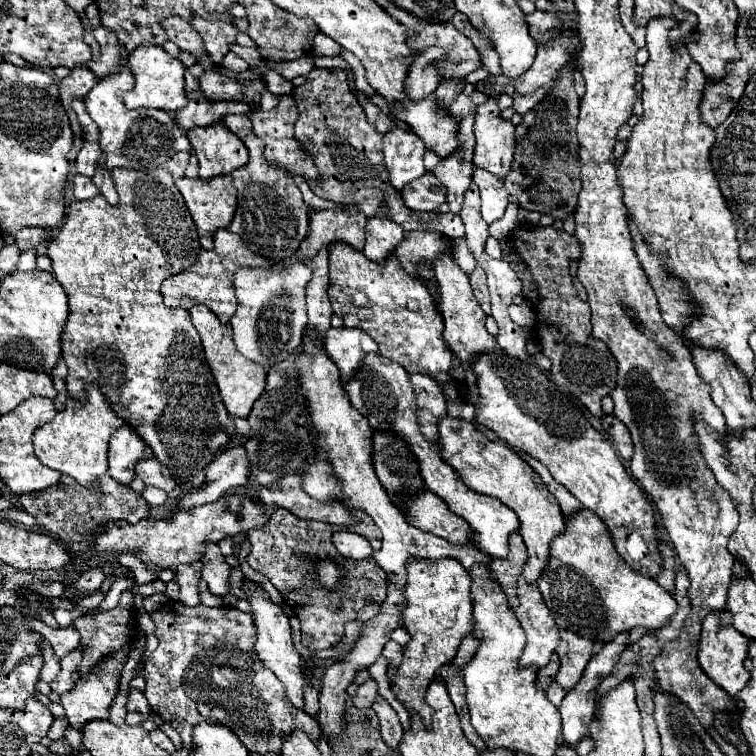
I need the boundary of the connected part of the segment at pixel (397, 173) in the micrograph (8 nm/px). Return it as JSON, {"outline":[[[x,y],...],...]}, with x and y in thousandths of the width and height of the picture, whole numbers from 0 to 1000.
{"outline":[[[520,169],[517,175],[509,175],[507,201],[515,238],[525,251],[533,251],[538,241],[562,230],[562,190],[546,175],[538,175],[533,169]]]}

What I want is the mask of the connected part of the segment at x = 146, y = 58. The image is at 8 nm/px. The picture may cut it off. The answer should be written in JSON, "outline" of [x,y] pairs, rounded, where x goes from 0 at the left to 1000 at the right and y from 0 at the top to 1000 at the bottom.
{"outline":[[[187,58],[181,66],[176,66],[168,77],[173,93],[176,93],[176,103],[179,103],[179,114],[173,122],[165,124],[165,140],[168,143],[210,143],[210,146],[221,146],[221,148],[234,148],[237,143],[242,143],[247,138],[247,127],[245,127],[245,103],[242,95],[245,90],[239,87],[239,82],[234,77],[229,77],[224,69],[216,66],[216,61],[202,61],[202,58]]]}

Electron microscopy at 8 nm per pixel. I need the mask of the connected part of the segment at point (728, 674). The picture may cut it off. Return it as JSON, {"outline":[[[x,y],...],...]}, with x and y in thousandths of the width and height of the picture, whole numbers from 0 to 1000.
{"outline":[[[940,810],[933,820],[930,820],[930,831],[927,831],[927,847],[925,847],[925,860],[922,860],[922,873],[927,886],[948,905],[954,907],[962,918],[967,918],[967,923],[980,915],[988,902],[991,902],[991,889],[985,886],[983,876],[985,876],[985,865],[991,860],[991,847],[985,841],[980,841],[970,828],[951,828],[951,817],[956,810]]]}

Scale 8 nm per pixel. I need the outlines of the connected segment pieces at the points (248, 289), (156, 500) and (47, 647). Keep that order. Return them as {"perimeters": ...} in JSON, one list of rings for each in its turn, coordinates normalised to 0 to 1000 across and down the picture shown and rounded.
{"perimeters":[[[[361,347],[356,354],[329,354],[329,352],[321,352],[321,354],[316,354],[311,360],[308,378],[311,378],[311,389],[313,389],[316,405],[313,405],[313,413],[308,415],[308,421],[303,426],[308,431],[311,458],[313,458],[313,463],[324,474],[345,479],[356,489],[364,481],[374,479],[382,468],[390,466],[390,460],[398,455],[401,437],[406,431],[403,378],[406,378],[411,362],[414,362],[414,357],[403,347],[385,347],[382,352],[377,352],[374,347]]],[[[194,643],[187,656],[189,656],[200,669],[213,669],[213,667],[218,667],[218,661],[221,661],[221,651],[213,648],[213,646],[205,646],[205,643]]],[[[57,847],[57,849],[60,849],[60,852],[57,852],[60,881],[57,881],[57,886],[54,886],[54,899],[60,899],[62,905],[67,905],[70,894],[75,894],[75,892],[78,892],[78,870],[73,868],[73,862],[70,862],[67,852],[65,852],[62,847]]]]}

